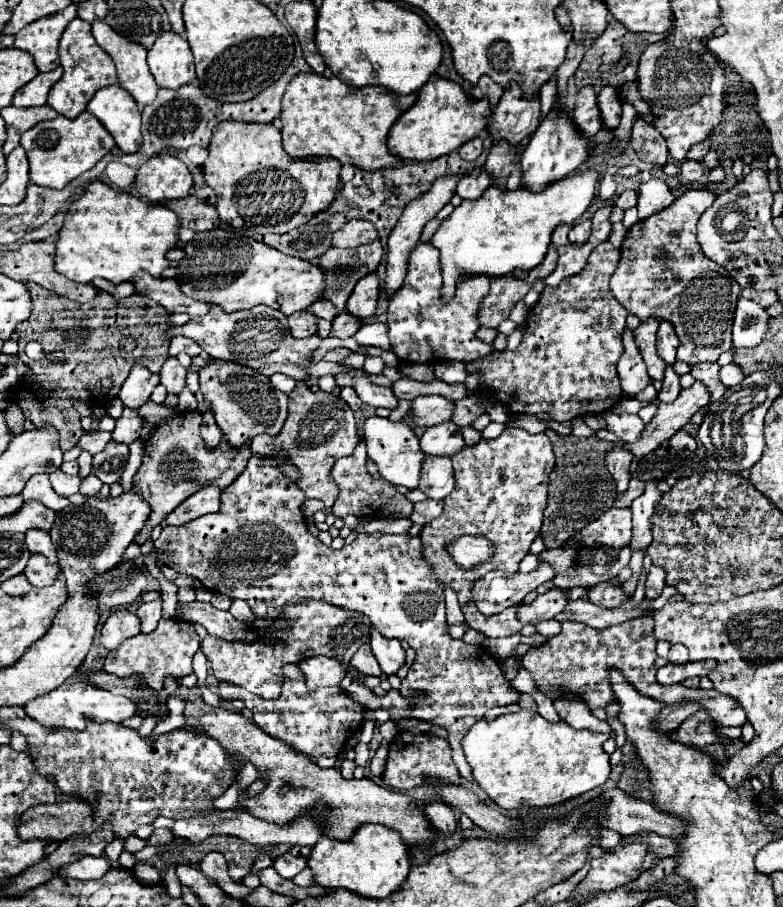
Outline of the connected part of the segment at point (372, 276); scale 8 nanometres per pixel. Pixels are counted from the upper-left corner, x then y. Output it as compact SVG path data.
M368 273L356 283L356 287L348 299L346 311L354 313L356 317L362 317L362 321L366 321L376 313L378 295L380 295L380 279L376 273Z

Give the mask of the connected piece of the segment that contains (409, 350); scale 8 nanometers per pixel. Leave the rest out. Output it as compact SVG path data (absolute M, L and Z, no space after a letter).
M418 241L408 257L404 285L392 295L388 307L388 331L392 351L402 361L410 363L436 363L446 359L476 361L492 351L492 345L476 341L474 333L480 329L478 307L490 291L490 277L486 275L460 275L456 293L450 301L442 301L442 271L438 249L430 241Z

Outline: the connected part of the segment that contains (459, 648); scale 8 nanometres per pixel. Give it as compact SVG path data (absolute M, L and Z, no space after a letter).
M252 455L250 461L248 461L248 467L242 471L242 475L240 475L230 487L226 487L226 489L222 491L222 507L220 507L218 513L198 517L198 519L188 521L186 525L180 525L180 527L166 525L166 527L162 529L162 533L160 533L160 537L154 541L154 547L172 553L170 557L160 557L162 563L168 563L170 567L176 567L178 573L186 573L186 575L190 575L190 577L200 579L202 585L204 585L206 589L214 591L214 593L228 593L228 591L230 591L230 597L232 597L232 599L244 599L244 601L250 605L252 613L258 615L260 619L270 621L270 619L280 617L280 615L282 615L282 609L286 607L286 603L326 601L326 603L332 603L332 605L338 605L338 607L344 607L344 609L352 609L352 611L362 611L362 613L366 613L366 615L370 617L372 625L374 625L384 637L394 637L394 639L404 639L404 641L408 641L408 645L416 651L416 659L414 659L414 663L412 663L412 667L410 667L406 679L402 681L400 689L402 689L402 693L416 693L422 691L422 693L426 695L424 699L420 699L420 701L414 703L414 709L422 709L422 712L414 712L414 717L416 717L416 719L432 721L432 723L436 723L436 725L448 729L448 733L450 733L448 743L450 743L450 747L452 747L452 759L454 759L454 763L456 763L456 767L458 767L462 779L474 781L472 769L470 769L470 765L466 763L464 753L462 753L462 739L464 739L464 735L468 733L468 729L470 729L474 723L478 723L490 707L516 703L516 701L518 701L518 691L516 691L516 689L510 685L510 681L504 677L498 659L494 659L490 653L486 653L486 651L484 651L482 647L478 647L478 645L470 645L470 643L464 643L462 639L450 637L450 633L448 633L448 627L450 627L450 625L448 625L448 621L446 621L446 607L444 607L444 601L442 601L442 587L440 587L440 581L436 579L434 569L432 569L432 567L428 565L428 561L424 559L424 549L422 549L420 537L410 537L408 533L402 533L402 535L384 535L384 533L372 533L372 535L368 535L368 533L360 533L360 535L356 537L354 543L344 545L342 549L332 549L332 547L324 545L318 537L314 537L314 535L308 533L306 523L304 523L304 519L302 519L302 511L300 511L300 507L298 507L298 505L304 503L304 499L306 499L306 497L304 497L304 493L302 493L302 489L300 489L298 485L290 485L290 481L286 481L286 477L282 477L282 473L278 473L278 469L274 469L274 465L266 465L266 461L262 461L260 455Z

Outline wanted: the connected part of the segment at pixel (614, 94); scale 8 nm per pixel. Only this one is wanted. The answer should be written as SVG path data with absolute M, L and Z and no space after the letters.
M602 85L598 93L598 107L602 109L604 125L610 129L616 129L620 123L620 115L622 115L622 101L618 95L618 87Z

